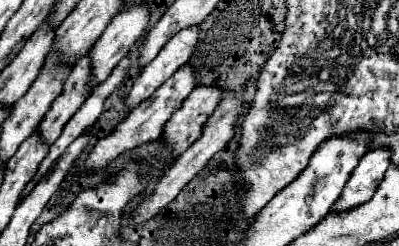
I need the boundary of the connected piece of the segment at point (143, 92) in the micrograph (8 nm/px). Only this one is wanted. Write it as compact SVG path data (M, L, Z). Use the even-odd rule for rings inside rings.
M190 26L166 42L166 46L160 50L160 54L134 80L132 90L126 96L124 114L134 110L140 102L148 100L168 78L174 76L174 72L180 66L184 66L188 62L190 54L194 52L196 40L198 40L198 26Z

